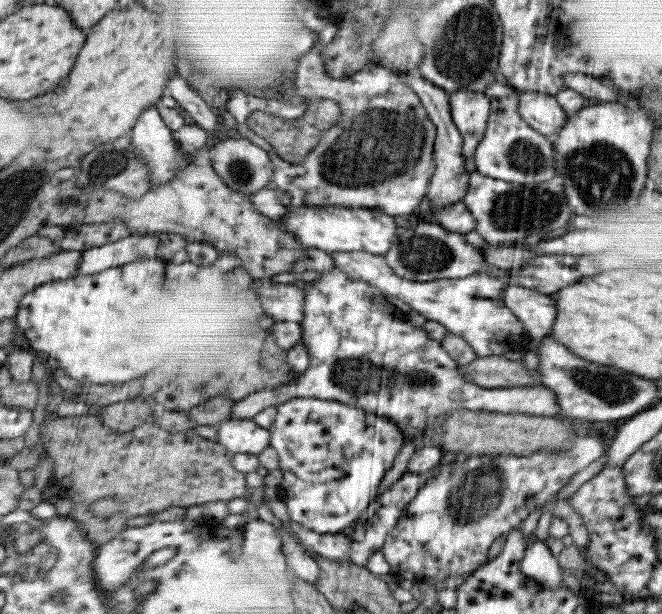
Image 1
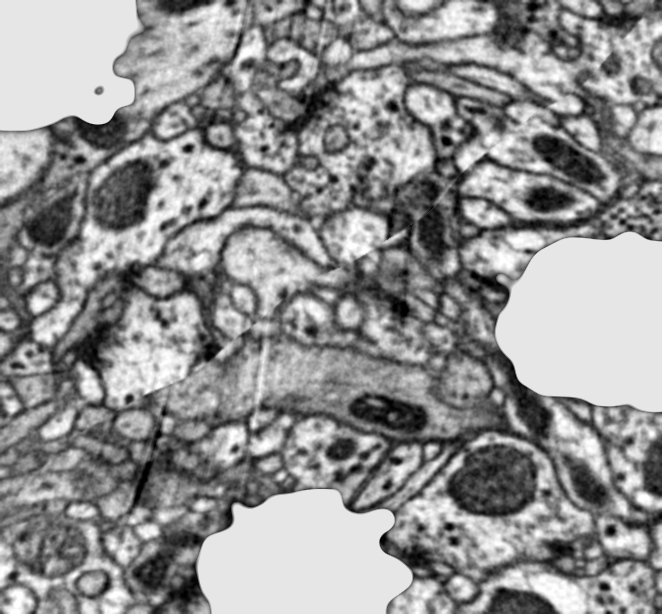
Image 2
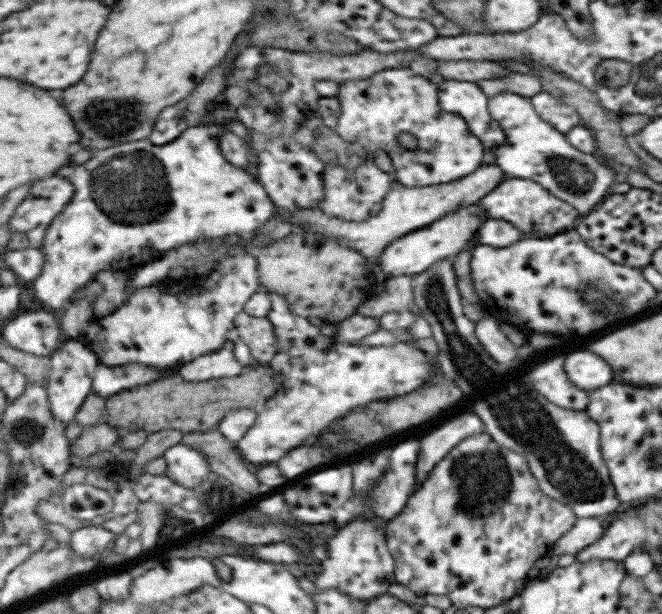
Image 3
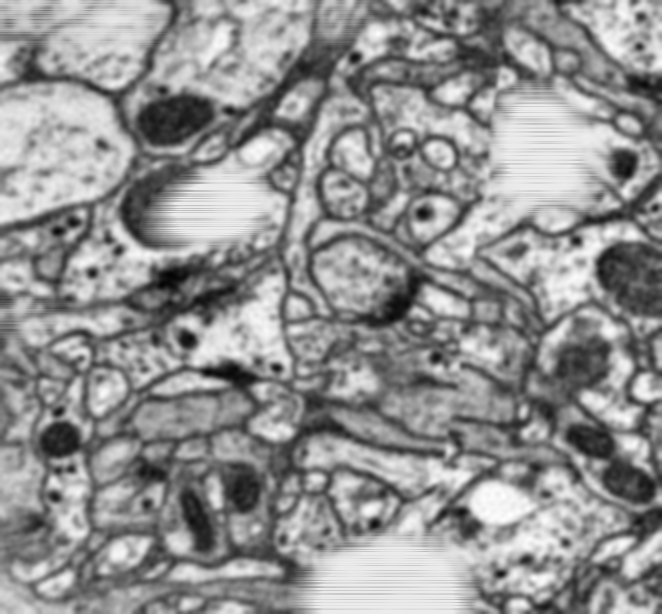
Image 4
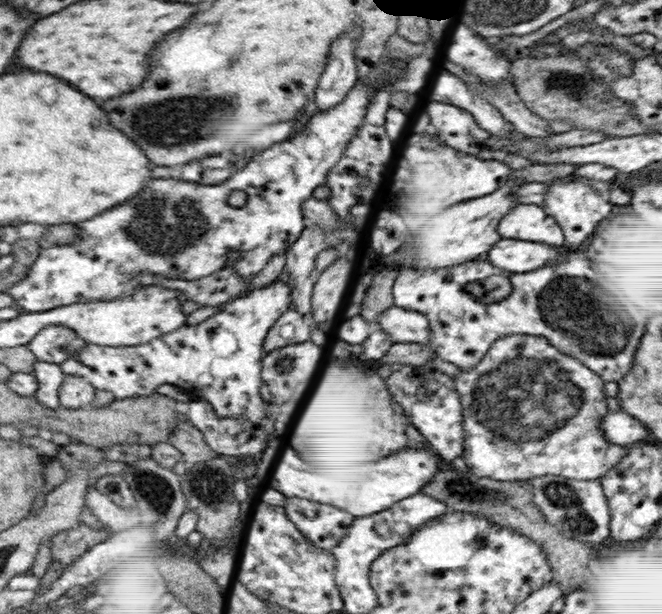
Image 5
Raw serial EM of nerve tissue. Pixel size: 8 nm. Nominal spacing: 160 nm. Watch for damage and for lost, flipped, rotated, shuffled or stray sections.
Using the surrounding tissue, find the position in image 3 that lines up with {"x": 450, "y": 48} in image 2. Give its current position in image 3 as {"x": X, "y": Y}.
{"x": 489, "y": 45}

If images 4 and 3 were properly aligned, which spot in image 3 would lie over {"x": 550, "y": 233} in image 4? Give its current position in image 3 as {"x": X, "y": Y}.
{"x": 508, "y": 250}

